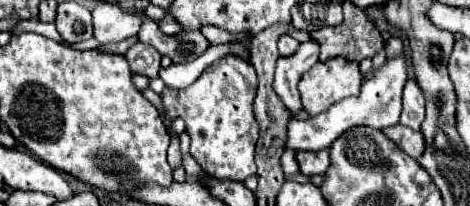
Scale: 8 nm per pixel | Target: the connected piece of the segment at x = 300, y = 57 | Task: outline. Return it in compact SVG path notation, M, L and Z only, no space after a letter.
M314 41L302 43L294 55L278 57L274 91L290 111L300 111L300 93L296 93L296 81L318 61L318 45Z

